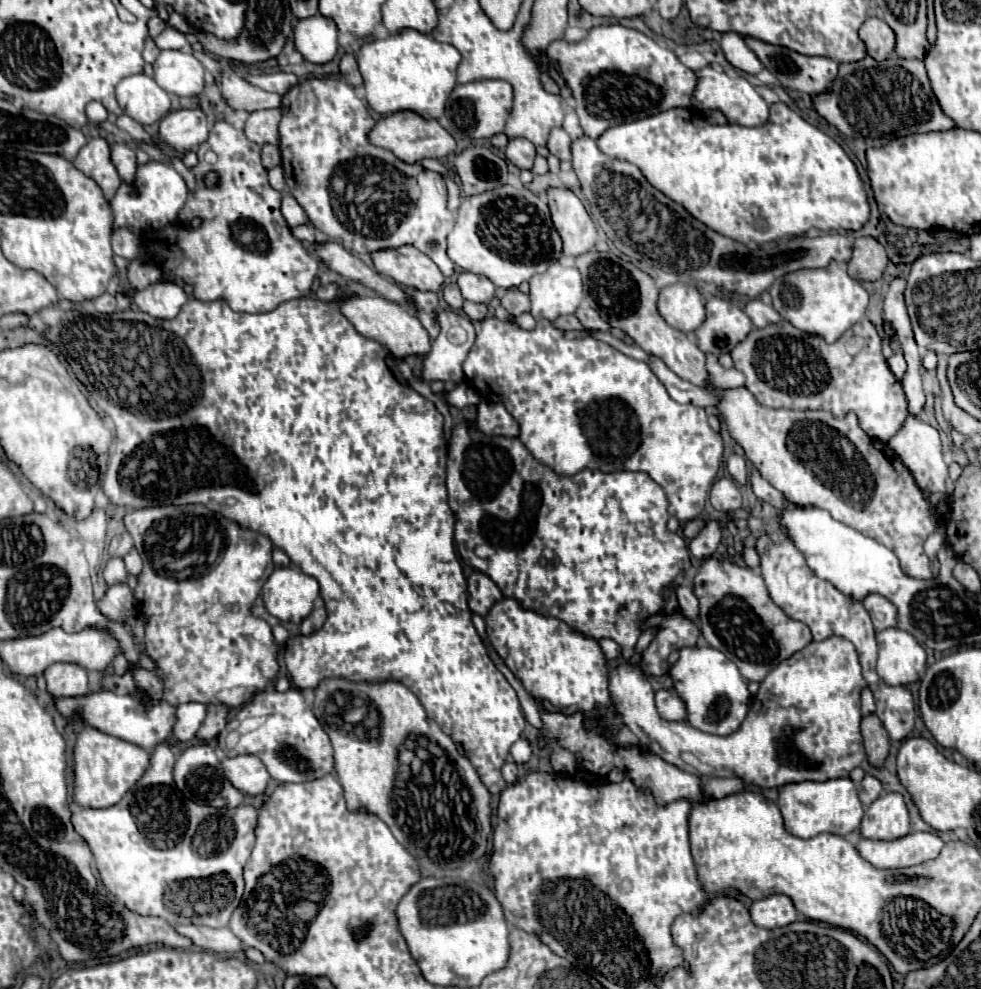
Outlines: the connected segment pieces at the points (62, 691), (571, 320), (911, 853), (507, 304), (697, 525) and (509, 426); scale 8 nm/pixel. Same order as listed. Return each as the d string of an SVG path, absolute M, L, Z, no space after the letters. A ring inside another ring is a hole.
M57 662L45 670L47 692L55 698L73 698L87 694L87 672L77 664Z
M565 316L565 318L555 318L553 320L553 326L557 326L559 330L565 330L565 332L569 332L569 330L577 330L577 332L581 332L583 330L583 326L581 326L581 322L575 318L575 316Z
M911 832L911 834L891 840L891 842L859 838L855 848L871 866L887 870L887 868L915 866L925 860L937 858L943 844L945 842L937 834Z
M509 288L505 292L505 296L501 298L501 306L511 314L511 316L519 316L523 312L529 312L529 296L519 292L517 288Z
M695 518L695 520L691 520L691 522L687 522L685 524L685 530L683 530L683 534L685 534L685 538L695 538L699 532L701 532L701 528L705 526L705 520L703 518Z
M495 402L479 404L477 428L489 436L507 436L507 438L519 436L519 424L515 422L515 418L505 410L505 406Z

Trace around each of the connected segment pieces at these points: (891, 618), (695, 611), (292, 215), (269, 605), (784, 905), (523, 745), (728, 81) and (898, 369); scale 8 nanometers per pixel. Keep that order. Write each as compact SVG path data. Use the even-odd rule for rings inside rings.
M867 594L861 604L865 606L865 610L869 610L869 616L871 616L873 626L875 626L877 632L897 624L897 620L895 620L897 618L897 608L885 596L881 596L881 594Z
M679 586L679 588L675 588L675 592L679 598L681 614L685 614L685 618L689 618L691 622L699 624L699 602L697 602L697 596L693 594L693 590L687 586Z
M285 194L283 200L281 200L281 214L283 218L287 220L287 224L293 228L293 226L301 226L307 222L307 214L303 210L303 206L291 196L291 194Z
M275 568L261 596L269 614L283 622L301 624L313 610L313 602L319 596L319 584L301 570Z
M773 894L763 900L753 902L751 920L761 928L781 928L789 926L799 918L793 900L785 894Z
M519 738L519 740L511 746L511 756L513 756L513 760L515 760L517 764L529 762L531 754L533 754L533 748L531 748L531 742L529 742L527 738Z
M705 66L705 68L697 70L695 74L697 74L697 86L693 92L693 106L695 108L721 110L729 124L739 124L739 126L761 126L767 122L769 106L743 76L729 78L725 72L715 70L711 66Z
M893 354L887 362L889 362L889 366L891 366L891 372L901 380L901 378L905 376L905 370L907 370L907 364L905 364L903 356L901 356L901 354Z

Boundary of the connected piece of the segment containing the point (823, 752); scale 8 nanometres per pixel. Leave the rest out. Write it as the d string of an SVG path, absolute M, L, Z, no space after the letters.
M843 638L811 642L767 674L759 684L759 696L753 696L737 732L731 736L715 736L687 722L665 722L657 714L653 688L639 668L625 664L609 674L615 708L623 716L625 726L649 752L695 776L741 778L747 786L759 788L849 778L849 772L867 758L859 730L859 692L865 686L861 664L851 642Z

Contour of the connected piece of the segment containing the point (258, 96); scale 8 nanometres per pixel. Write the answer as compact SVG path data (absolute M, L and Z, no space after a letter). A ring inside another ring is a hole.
M225 74L219 82L219 88L223 96L227 98L229 106L235 110L263 110L263 108L279 108L281 106L281 96L265 92L257 86L251 86L237 74Z

